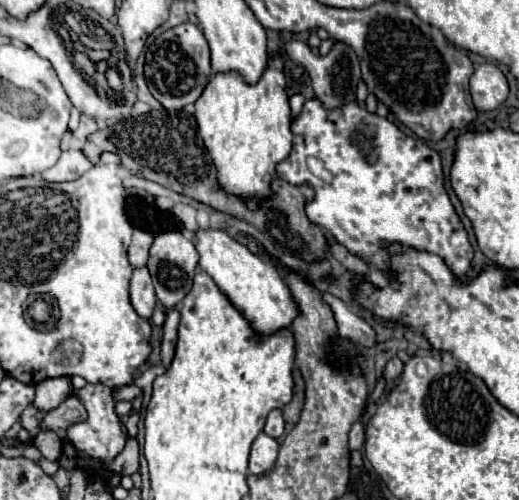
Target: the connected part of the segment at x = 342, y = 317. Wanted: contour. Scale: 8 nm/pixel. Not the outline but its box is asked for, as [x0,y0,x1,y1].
[322,291,376,347]

